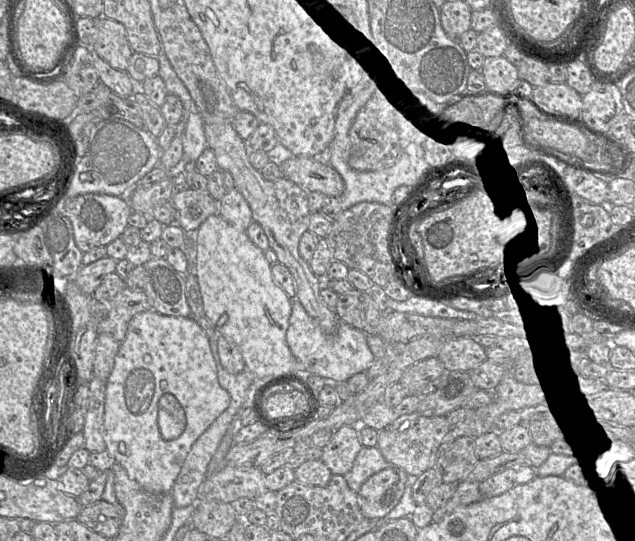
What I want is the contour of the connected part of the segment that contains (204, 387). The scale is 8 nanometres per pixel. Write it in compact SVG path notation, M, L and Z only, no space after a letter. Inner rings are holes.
M195 274L185 277L191 317L163 315L153 309L136 314L128 323L124 340L106 380L103 437L106 451L127 471L128 476L151 493L170 493L182 465L197 440L228 408L231 398L218 381L209 338L193 317L205 317L200 287Z

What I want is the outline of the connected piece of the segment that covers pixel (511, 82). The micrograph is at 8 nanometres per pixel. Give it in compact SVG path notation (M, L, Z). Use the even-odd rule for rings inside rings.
M485 57L480 70L487 89L495 92L516 89L519 80L518 69L506 57Z

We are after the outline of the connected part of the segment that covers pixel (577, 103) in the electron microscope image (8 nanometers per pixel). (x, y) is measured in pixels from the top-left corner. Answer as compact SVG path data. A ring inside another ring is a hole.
M548 82L543 86L534 87L531 97L549 111L572 116L581 115L582 96L566 82Z

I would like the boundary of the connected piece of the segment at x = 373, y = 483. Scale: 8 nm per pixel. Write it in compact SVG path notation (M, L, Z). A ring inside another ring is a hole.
M393 466L369 477L357 493L364 518L383 521L399 503L410 481L404 470Z

